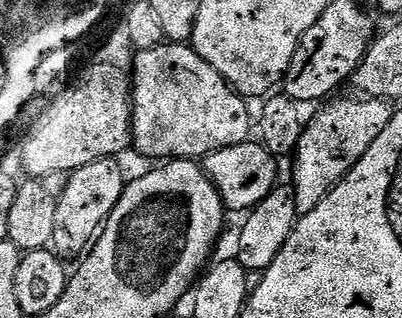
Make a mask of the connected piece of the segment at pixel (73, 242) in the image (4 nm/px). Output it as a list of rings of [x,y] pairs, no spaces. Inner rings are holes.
[[[112,158],[100,159],[91,165],[83,165],[79,170],[68,176],[61,196],[56,196],[55,217],[53,218],[53,238],[51,247],[62,260],[76,260],[84,256],[96,243],[109,215],[115,209],[119,197],[125,192],[127,175]]]

